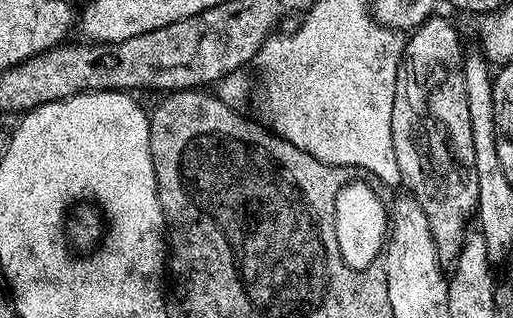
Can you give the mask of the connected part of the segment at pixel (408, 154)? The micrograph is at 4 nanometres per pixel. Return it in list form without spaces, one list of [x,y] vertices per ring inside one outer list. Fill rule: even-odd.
[[[431,17],[425,23],[421,23],[405,40],[405,53],[401,56],[401,68],[397,70],[397,88],[395,89],[395,105],[391,109],[391,133],[393,134],[393,148],[395,149],[395,161],[399,161],[401,178],[407,188],[408,194],[414,195],[423,205],[423,211],[427,213],[427,223],[431,225],[431,235],[435,237],[435,249],[443,261],[452,261],[461,252],[461,244],[464,243],[467,232],[470,230],[469,219],[477,213],[479,201],[479,173],[475,173],[475,141],[471,141],[471,112],[467,109],[467,85],[463,81],[463,65],[465,55],[461,51],[461,35],[445,19]]]

